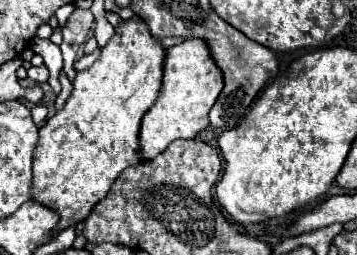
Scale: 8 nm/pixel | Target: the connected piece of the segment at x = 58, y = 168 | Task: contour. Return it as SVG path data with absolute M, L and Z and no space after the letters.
M141 17L123 21L115 31L117 33L101 49L101 57L89 69L77 71L77 77L73 79L71 97L67 99L63 109L57 111L51 119L47 119L47 123L39 129L39 143L33 155L31 199L57 211L59 223L55 225L53 235L81 223L95 207L95 203L99 203L107 195L117 175L121 175L125 167L139 163L135 151L139 147L137 133L139 133L141 117L157 99L161 87L165 49L159 45L155 37L151 37Z

